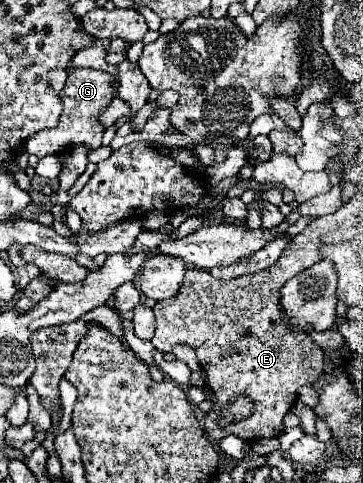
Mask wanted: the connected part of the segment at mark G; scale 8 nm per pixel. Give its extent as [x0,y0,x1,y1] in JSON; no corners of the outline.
[24,68,114,158]

